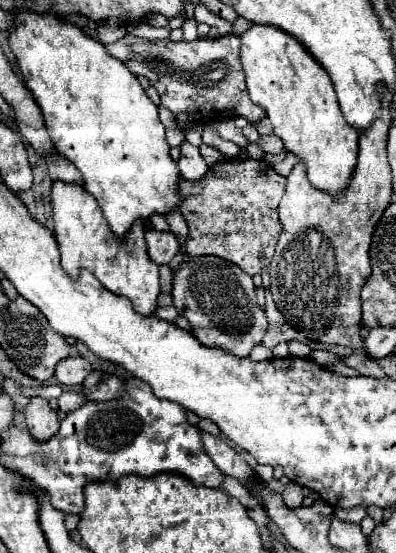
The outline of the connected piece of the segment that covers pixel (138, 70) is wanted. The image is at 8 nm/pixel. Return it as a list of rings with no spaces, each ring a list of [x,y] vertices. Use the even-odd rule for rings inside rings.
[[[225,34],[215,40],[197,38],[193,42],[145,40],[139,36],[123,36],[119,42],[107,44],[107,52],[135,74],[147,76],[151,86],[159,92],[161,104],[171,110],[181,126],[193,120],[205,120],[213,114],[237,116],[237,108],[245,108],[245,76],[239,62],[239,36]],[[197,84],[197,98],[195,98]]]

